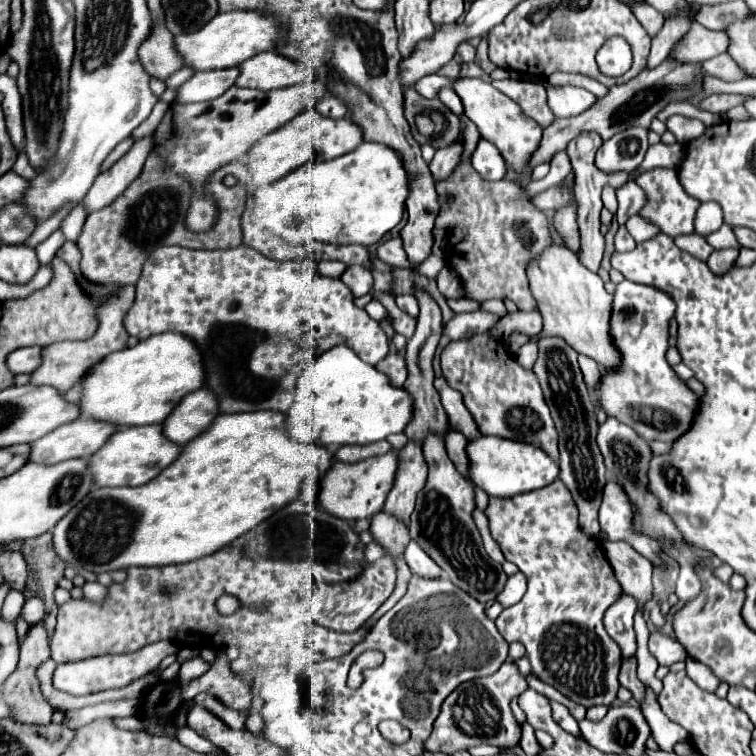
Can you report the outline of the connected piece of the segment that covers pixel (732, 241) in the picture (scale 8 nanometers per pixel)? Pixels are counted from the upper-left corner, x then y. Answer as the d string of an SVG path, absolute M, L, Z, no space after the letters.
M721 226L717 232L707 236L707 242L715 248L715 250L723 250L723 248L741 248L739 240L735 238L733 230L729 226Z

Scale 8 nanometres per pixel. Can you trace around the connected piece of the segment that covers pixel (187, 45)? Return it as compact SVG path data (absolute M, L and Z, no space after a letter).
M233 10L233 12L217 14L213 20L209 20L209 24L205 24L197 32L175 36L175 48L183 58L183 66L193 68L195 72L223 70L223 68L235 68L243 60L259 52L265 52L269 48L275 48L275 42L279 38L281 38L281 30L273 16L269 18L261 12Z

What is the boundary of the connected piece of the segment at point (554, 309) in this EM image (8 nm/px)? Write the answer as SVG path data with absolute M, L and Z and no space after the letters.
M551 244L527 264L527 278L537 300L537 308L543 316L543 332L531 337L538 341L543 337L561 336L577 352L593 358L601 370L615 368L619 362L619 352L609 336L611 318L611 294L603 288L603 280L597 272L589 272L579 256L561 244Z

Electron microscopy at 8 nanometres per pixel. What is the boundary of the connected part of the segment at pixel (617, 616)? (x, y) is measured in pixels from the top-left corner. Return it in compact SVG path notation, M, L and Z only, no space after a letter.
M625 592L607 608L603 616L605 630L619 644L623 658L635 652L635 632L633 632L633 616L637 612L637 600Z

